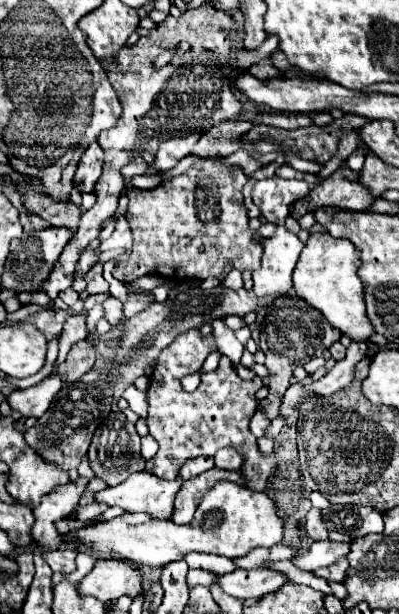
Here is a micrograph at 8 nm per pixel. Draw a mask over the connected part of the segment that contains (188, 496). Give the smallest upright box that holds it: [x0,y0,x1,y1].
[173,469,245,525]

